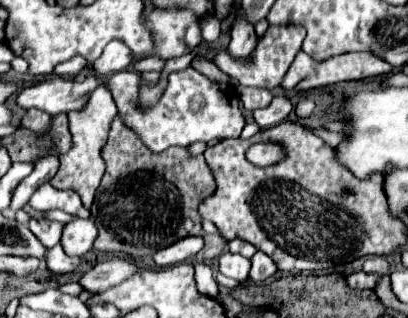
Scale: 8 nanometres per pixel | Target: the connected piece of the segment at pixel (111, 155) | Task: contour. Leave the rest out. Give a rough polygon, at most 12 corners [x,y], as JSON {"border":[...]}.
{"border":[[117,114],[91,206],[95,250],[153,256],[205,234],[203,156],[151,152]]}

